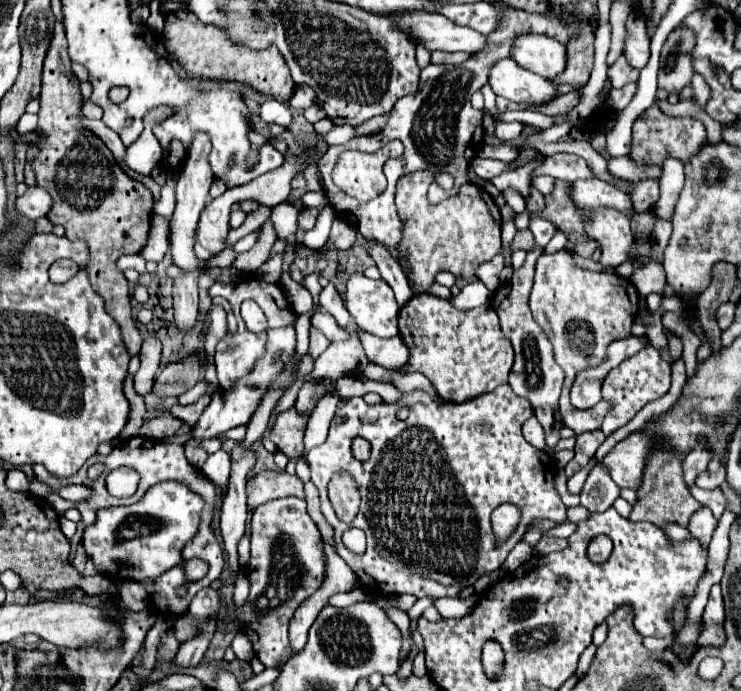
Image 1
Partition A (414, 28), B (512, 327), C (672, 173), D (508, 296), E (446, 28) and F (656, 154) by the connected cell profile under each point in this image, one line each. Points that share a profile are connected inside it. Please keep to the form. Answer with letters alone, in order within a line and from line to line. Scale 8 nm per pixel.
A E
B D
C
F

